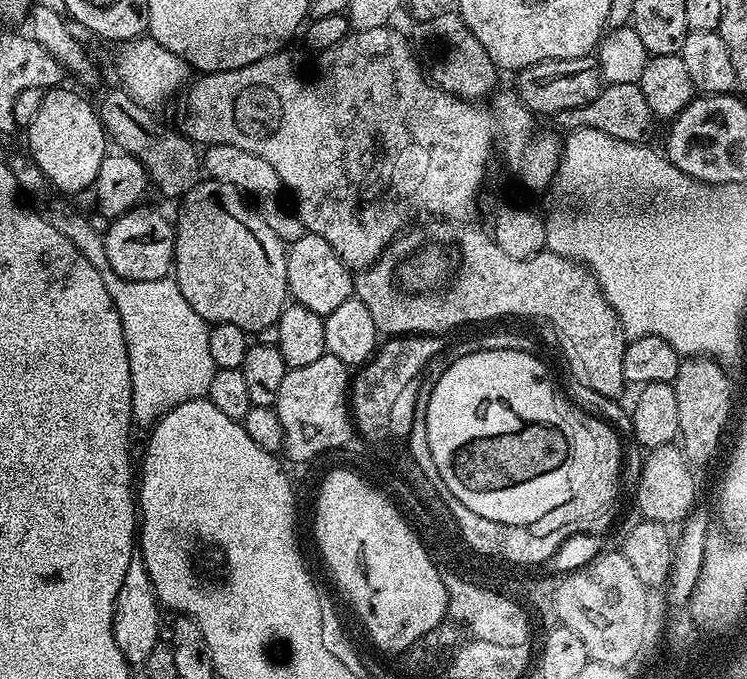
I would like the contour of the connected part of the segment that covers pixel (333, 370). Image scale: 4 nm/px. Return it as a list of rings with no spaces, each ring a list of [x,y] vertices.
[[[325,354],[318,358],[318,362],[310,362],[310,366],[289,368],[282,378],[282,386],[278,386],[278,394],[274,411],[281,420],[284,431],[283,455],[288,455],[292,460],[312,460],[323,452],[332,452],[344,443],[353,439],[348,433],[348,422],[344,415],[344,404],[350,400],[350,368],[338,358]]]

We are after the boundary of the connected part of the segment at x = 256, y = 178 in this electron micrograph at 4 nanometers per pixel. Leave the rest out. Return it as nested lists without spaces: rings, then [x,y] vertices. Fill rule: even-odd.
[[[209,144],[202,152],[202,168],[211,179],[226,182],[244,193],[245,197],[251,198],[266,226],[270,226],[270,230],[274,230],[274,234],[278,234],[278,238],[284,241],[285,245],[298,242],[298,238],[304,236],[306,229],[300,217],[289,209],[289,213],[284,209],[284,200],[280,195],[285,195],[286,189],[278,178],[278,170],[274,170],[270,162],[265,162],[258,158],[258,154],[250,154],[250,150],[241,150],[238,146]]]

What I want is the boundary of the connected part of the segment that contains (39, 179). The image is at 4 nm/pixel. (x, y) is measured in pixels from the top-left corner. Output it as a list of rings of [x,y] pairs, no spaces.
[[[31,158],[25,159],[24,168],[17,167],[15,174],[23,195],[33,200],[31,203],[36,215],[50,222],[50,226],[54,226],[62,238],[70,238],[70,242],[74,242],[74,250],[78,250],[78,254],[82,254],[82,258],[86,258],[86,262],[90,262],[94,270],[102,274],[102,282],[106,282],[106,290],[118,310],[122,334],[126,338],[133,421],[138,426],[148,428],[174,406],[203,399],[217,369],[210,355],[210,325],[200,317],[198,310],[194,310],[194,306],[190,306],[190,302],[186,302],[186,298],[182,298],[182,290],[178,290],[175,279],[134,282],[114,274],[106,258],[101,229],[96,229],[74,205],[64,201],[67,199],[48,183],[36,163]]]

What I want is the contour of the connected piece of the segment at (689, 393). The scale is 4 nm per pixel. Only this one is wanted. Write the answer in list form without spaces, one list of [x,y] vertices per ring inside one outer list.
[[[699,356],[683,359],[672,382],[677,399],[680,448],[691,465],[710,464],[721,449],[722,434],[729,425],[726,380],[727,374],[718,361]]]

